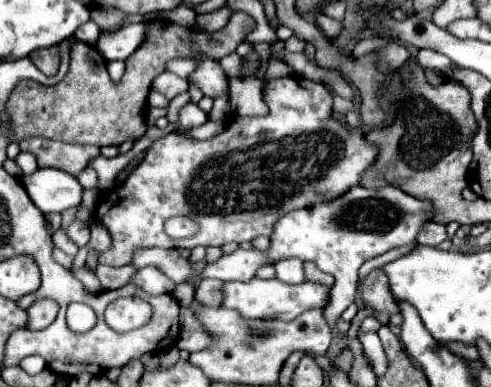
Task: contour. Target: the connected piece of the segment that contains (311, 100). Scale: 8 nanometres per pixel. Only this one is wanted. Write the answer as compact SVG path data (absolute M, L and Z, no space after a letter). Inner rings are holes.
M297 75L269 79L263 101L269 107L269 115L249 119L233 117L227 123L227 129L209 141L189 141L175 133L169 133L163 139L155 141L147 149L143 163L129 175L129 179L115 191L107 191L103 195L105 211L97 211L97 217L109 229L113 247L101 253L99 263L111 267L127 265L133 251L141 247L221 247L225 243L253 241L259 235L269 237L279 217L295 209L337 199L351 187L359 185L363 171L367 171L367 167L375 163L379 147L375 147L375 143L369 143L361 129L349 131L347 125L333 119L333 95L323 83L315 83ZM175 215L187 215L195 219L201 231L187 239L167 237L163 225L169 217Z

